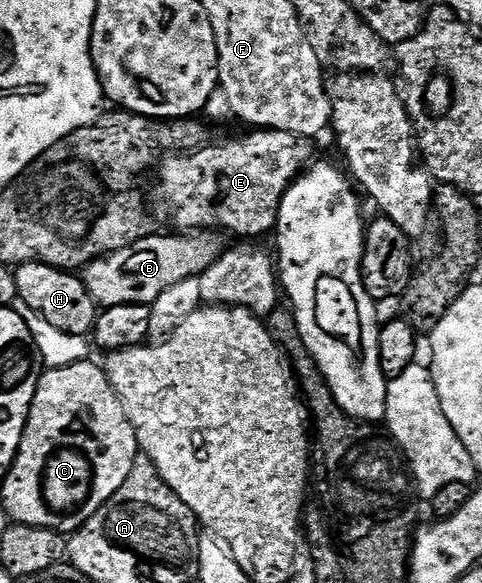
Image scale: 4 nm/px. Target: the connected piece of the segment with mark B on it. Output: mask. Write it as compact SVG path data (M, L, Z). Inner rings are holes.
M194 230L189 234L174 235L178 236L151 234L124 250L93 260L81 269L80 279L86 283L95 304L103 309L125 304L151 305L178 282L201 277L228 248L227 237L218 230Z

